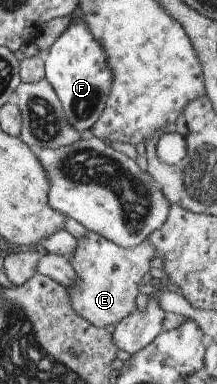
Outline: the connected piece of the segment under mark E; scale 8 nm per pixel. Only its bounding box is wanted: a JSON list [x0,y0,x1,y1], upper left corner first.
[64,230,154,327]

